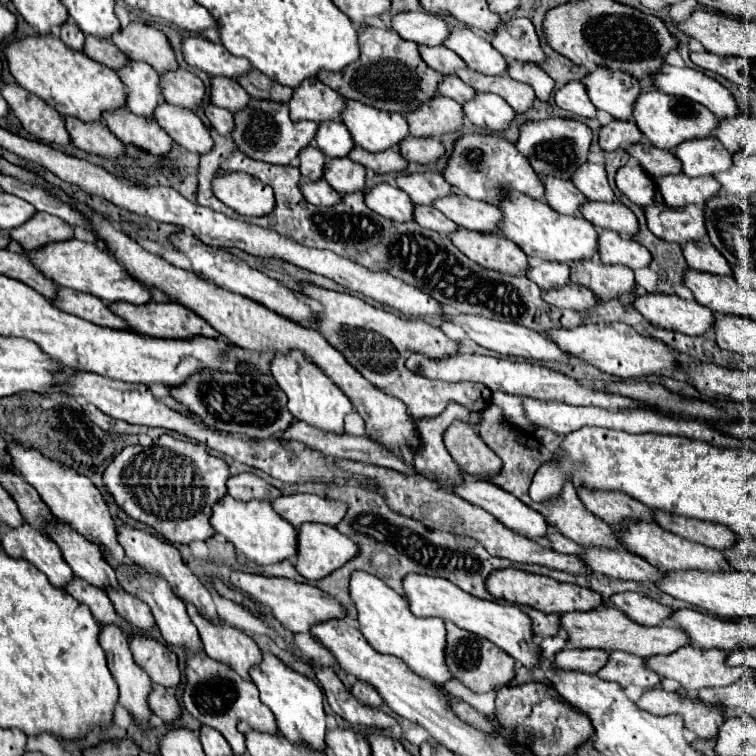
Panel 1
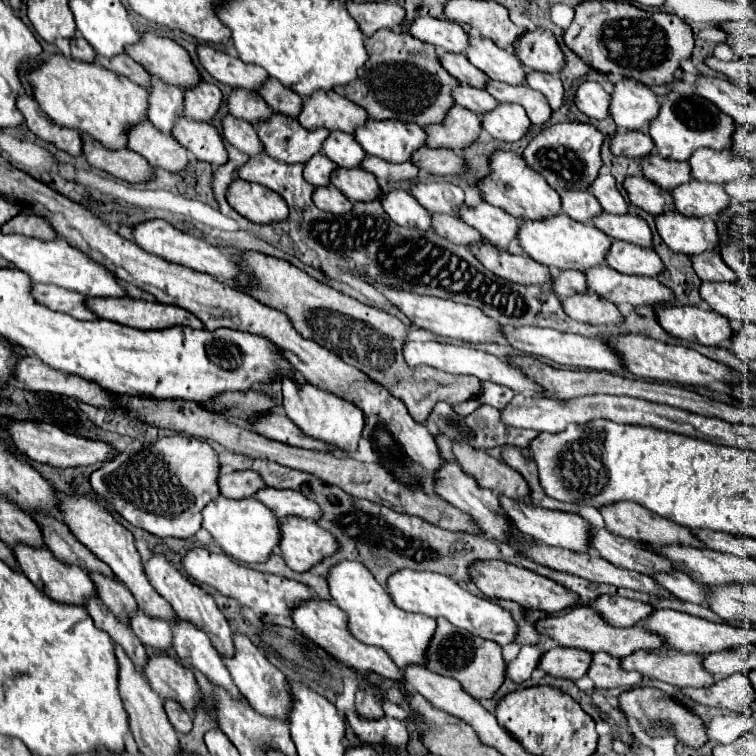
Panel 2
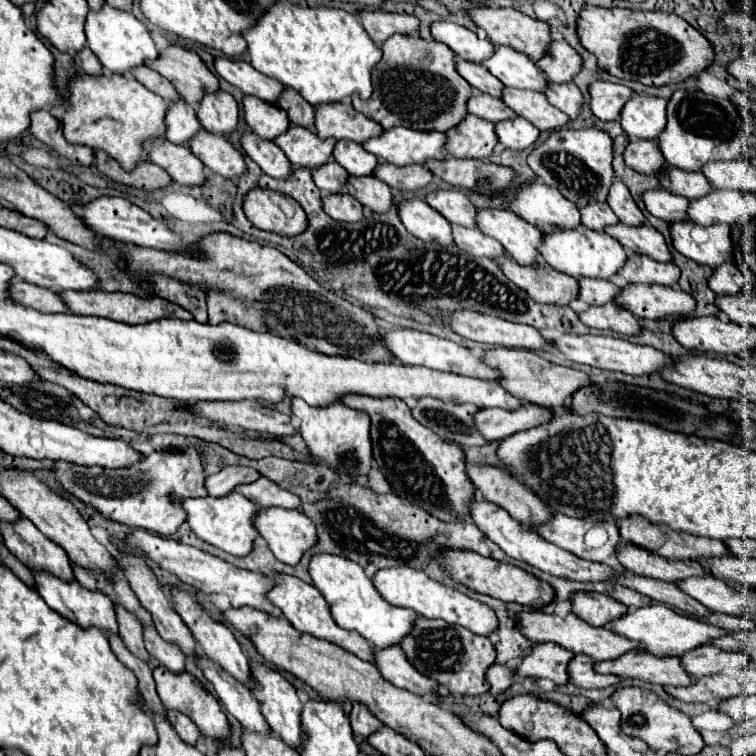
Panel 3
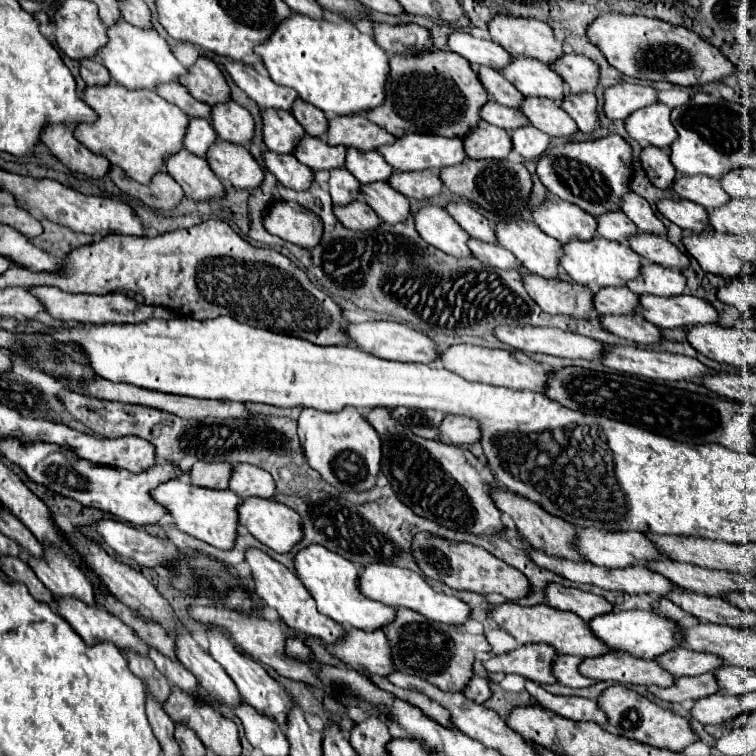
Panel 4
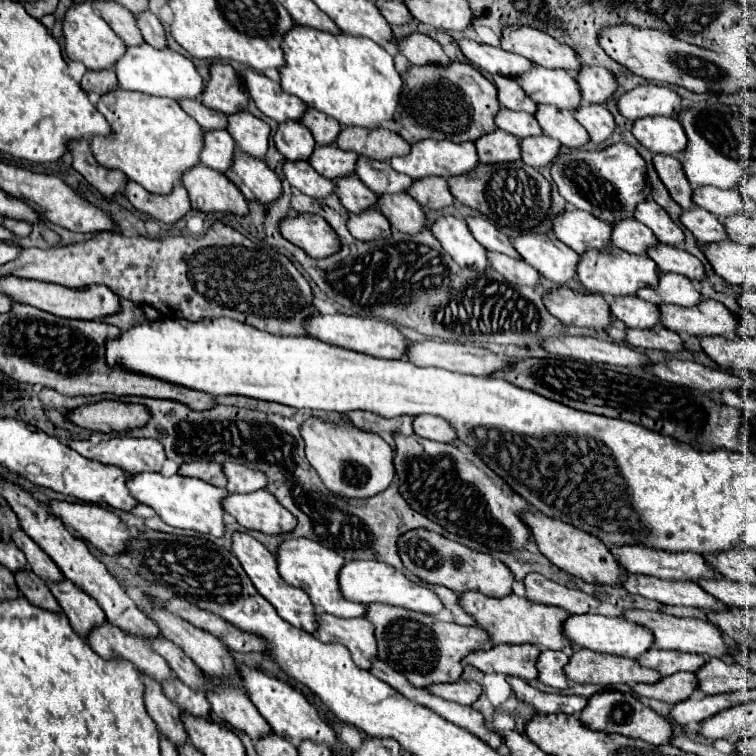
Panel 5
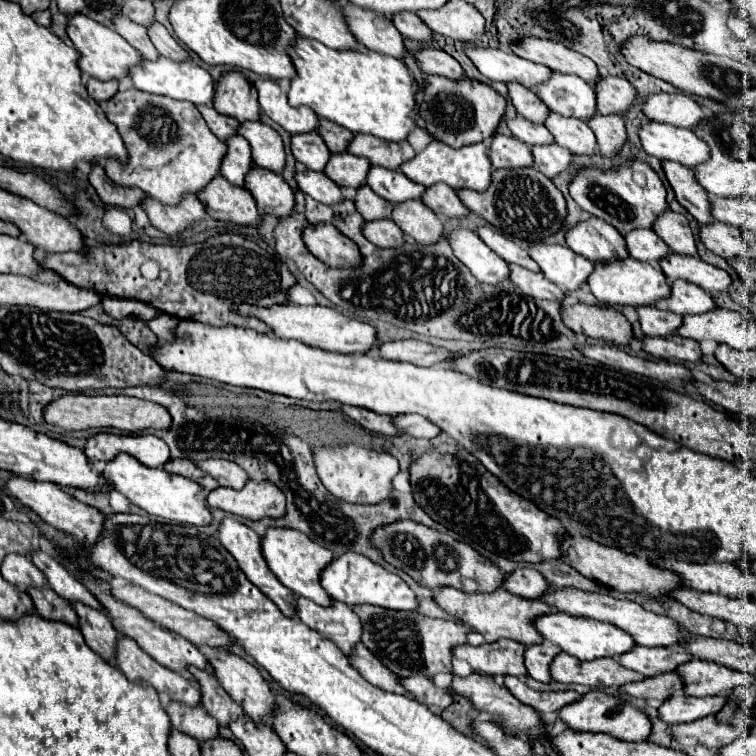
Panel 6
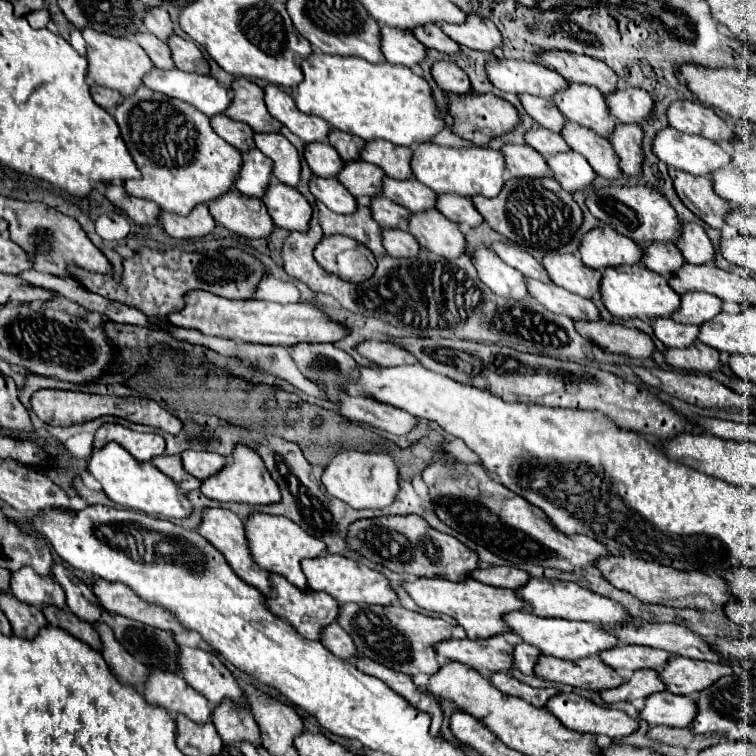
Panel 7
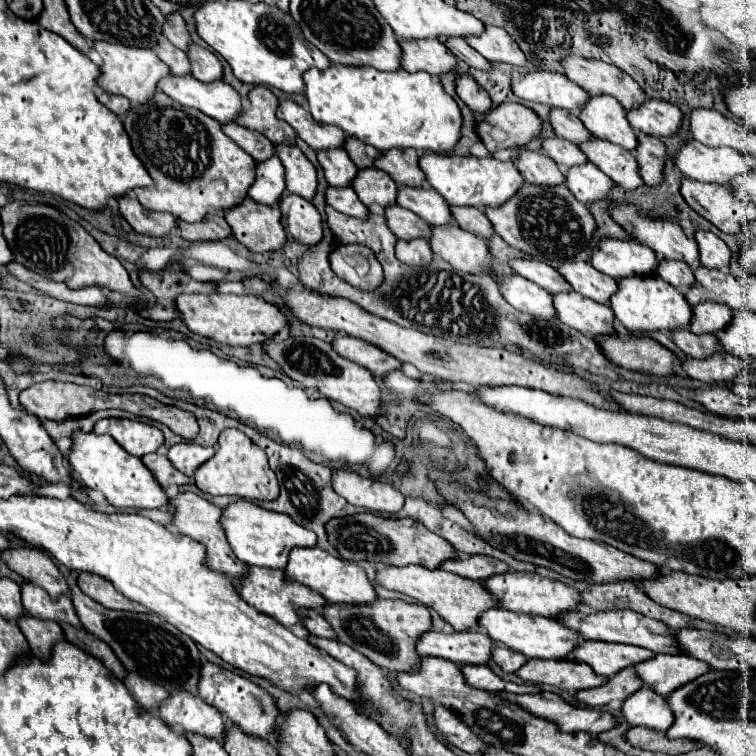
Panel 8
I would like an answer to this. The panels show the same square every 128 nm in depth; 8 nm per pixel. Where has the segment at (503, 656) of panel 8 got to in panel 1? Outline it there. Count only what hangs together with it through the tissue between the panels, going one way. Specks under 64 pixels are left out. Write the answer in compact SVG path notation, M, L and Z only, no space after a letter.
M612 652L608 664L598 672L598 678L618 682L622 688L630 684L640 688L654 688L656 684L662 682L660 674L646 666L646 658L626 652Z

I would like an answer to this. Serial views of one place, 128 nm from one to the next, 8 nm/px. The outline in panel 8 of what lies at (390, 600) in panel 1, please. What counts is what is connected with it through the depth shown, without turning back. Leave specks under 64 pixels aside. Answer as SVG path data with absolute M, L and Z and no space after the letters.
M238 500L238 502L230 504L228 508L224 508L222 526L226 530L228 544L232 546L234 554L248 566L284 570L292 548L314 548L316 546L316 534L294 524L294 520L288 514L270 512L252 502L246 502L246 500Z

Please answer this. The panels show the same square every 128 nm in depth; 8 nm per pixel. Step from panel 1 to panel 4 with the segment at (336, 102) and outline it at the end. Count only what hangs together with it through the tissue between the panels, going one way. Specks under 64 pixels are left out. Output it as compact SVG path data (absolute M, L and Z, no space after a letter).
M334 116L328 120L328 144L354 146L358 150L376 150L378 146L392 144L394 136L384 132L384 128L370 122L366 116Z

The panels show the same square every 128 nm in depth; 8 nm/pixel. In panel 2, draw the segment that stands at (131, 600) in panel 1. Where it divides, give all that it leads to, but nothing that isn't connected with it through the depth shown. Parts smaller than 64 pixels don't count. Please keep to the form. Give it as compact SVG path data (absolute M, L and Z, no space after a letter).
M138 608L138 612L130 614L130 628L134 630L134 634L140 638L140 642L144 646L154 646L162 652L172 646L170 624L160 620L160 618L148 616L140 608Z

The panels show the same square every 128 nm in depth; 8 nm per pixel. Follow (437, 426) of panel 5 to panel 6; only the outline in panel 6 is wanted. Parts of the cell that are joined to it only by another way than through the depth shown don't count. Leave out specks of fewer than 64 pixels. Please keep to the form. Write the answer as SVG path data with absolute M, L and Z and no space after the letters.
M420 414L396 416L394 424L398 428L402 428L404 434L410 434L414 438L434 438L434 436L438 436L442 432L440 428L436 428L436 424L432 424L428 418L420 416Z

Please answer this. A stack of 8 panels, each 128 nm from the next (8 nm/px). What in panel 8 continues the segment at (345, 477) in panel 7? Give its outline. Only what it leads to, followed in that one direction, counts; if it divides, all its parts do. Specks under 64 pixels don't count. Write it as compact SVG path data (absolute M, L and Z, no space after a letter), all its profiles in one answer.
M340 468L332 474L332 488L352 506L368 508L372 512L398 512L404 506L404 496L388 482L362 478L360 474Z

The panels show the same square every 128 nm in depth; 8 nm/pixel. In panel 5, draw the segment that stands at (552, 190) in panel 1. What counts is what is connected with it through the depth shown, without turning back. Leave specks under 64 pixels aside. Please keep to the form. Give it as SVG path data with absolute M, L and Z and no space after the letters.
M620 220L620 224L612 224L612 244L630 252L630 254L646 254L650 246L658 240L650 228L644 228L638 220Z

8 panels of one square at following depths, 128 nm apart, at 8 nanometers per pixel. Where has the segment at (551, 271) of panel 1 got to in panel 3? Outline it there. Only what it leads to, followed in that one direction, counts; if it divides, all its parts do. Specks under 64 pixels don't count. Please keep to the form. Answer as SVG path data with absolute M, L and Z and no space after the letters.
M592 278L578 280L578 300L584 300L590 306L612 302L618 292L620 292L620 286L608 280L592 280Z

